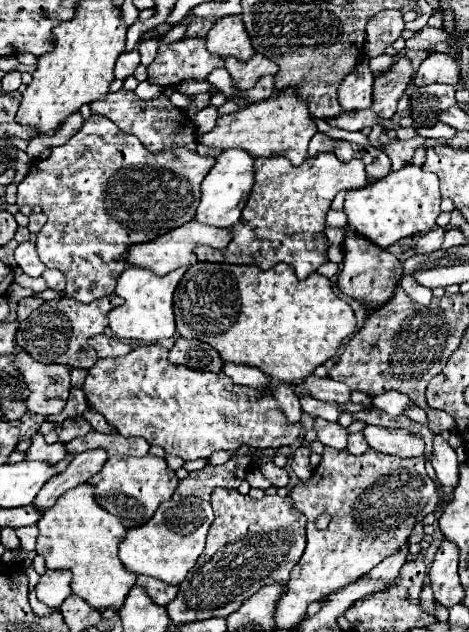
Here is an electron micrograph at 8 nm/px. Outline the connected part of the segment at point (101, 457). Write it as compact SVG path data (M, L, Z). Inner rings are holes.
M95 448L95 450L87 450L87 452L77 454L71 460L71 464L67 466L65 472L55 474L49 482L43 484L43 488L35 496L33 506L39 512L51 508L61 494L65 494L67 490L71 490L71 488L87 482L93 474L97 474L101 470L101 466L105 464L107 458L109 458L109 454L103 448Z

